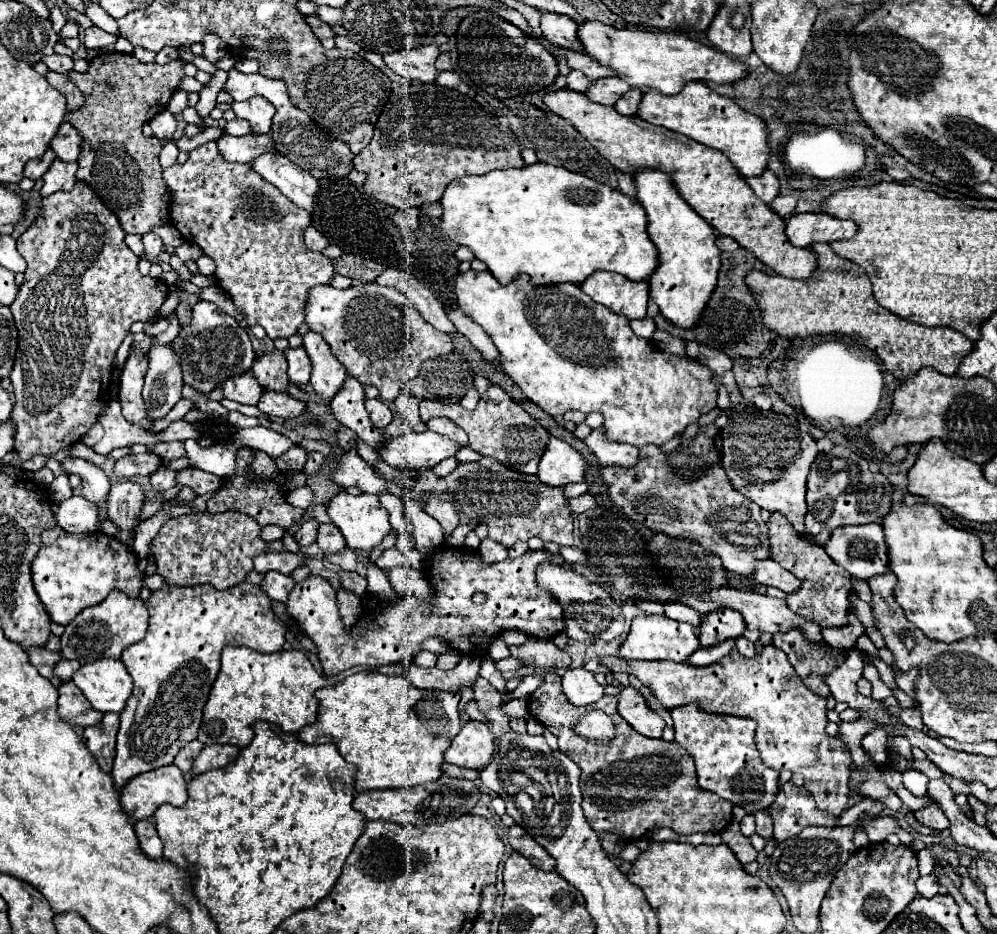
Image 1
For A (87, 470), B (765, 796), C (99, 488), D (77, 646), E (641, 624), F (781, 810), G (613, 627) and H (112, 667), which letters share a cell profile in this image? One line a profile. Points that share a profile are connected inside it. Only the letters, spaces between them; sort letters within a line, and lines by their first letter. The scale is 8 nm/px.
A C
B
D
E
F
G
H

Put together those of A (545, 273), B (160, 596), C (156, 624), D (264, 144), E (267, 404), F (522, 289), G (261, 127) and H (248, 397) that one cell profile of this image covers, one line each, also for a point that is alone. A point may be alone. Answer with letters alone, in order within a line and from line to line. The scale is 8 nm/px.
A
B C
D
E
F
G
H

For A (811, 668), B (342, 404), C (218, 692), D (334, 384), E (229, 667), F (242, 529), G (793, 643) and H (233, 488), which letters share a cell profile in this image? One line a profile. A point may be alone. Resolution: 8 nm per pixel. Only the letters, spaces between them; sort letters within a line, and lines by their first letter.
A G
B
C E
D
F
H

